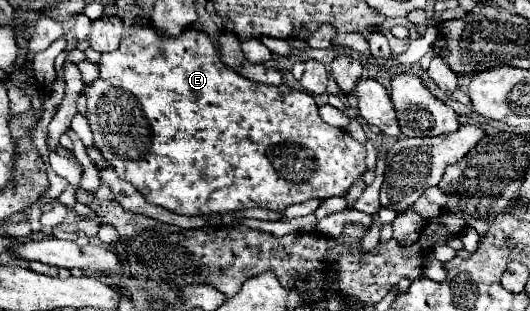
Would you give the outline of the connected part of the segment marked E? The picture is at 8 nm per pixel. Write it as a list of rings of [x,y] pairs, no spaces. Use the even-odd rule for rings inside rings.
[[[151,24],[139,26],[131,36],[121,40],[121,46],[115,52],[103,52],[99,60],[99,78],[91,82],[85,88],[87,96],[87,120],[93,130],[93,140],[99,152],[107,158],[107,162],[113,166],[113,170],[119,174],[119,178],[125,178],[131,182],[147,202],[155,206],[163,206],[175,214],[183,216],[207,216],[207,214],[221,214],[221,212],[233,212],[233,210],[245,210],[245,208],[267,208],[275,212],[283,212],[291,204],[301,204],[307,200],[325,200],[333,196],[343,196],[351,184],[367,170],[365,166],[365,146],[359,144],[353,136],[349,136],[345,130],[329,126],[319,116],[319,106],[315,104],[313,96],[307,92],[291,90],[287,86],[267,86],[257,84],[249,78],[243,78],[241,74],[233,72],[229,66],[221,62],[221,56],[217,52],[215,42],[207,32],[187,28],[185,34],[177,38],[161,36]]]

